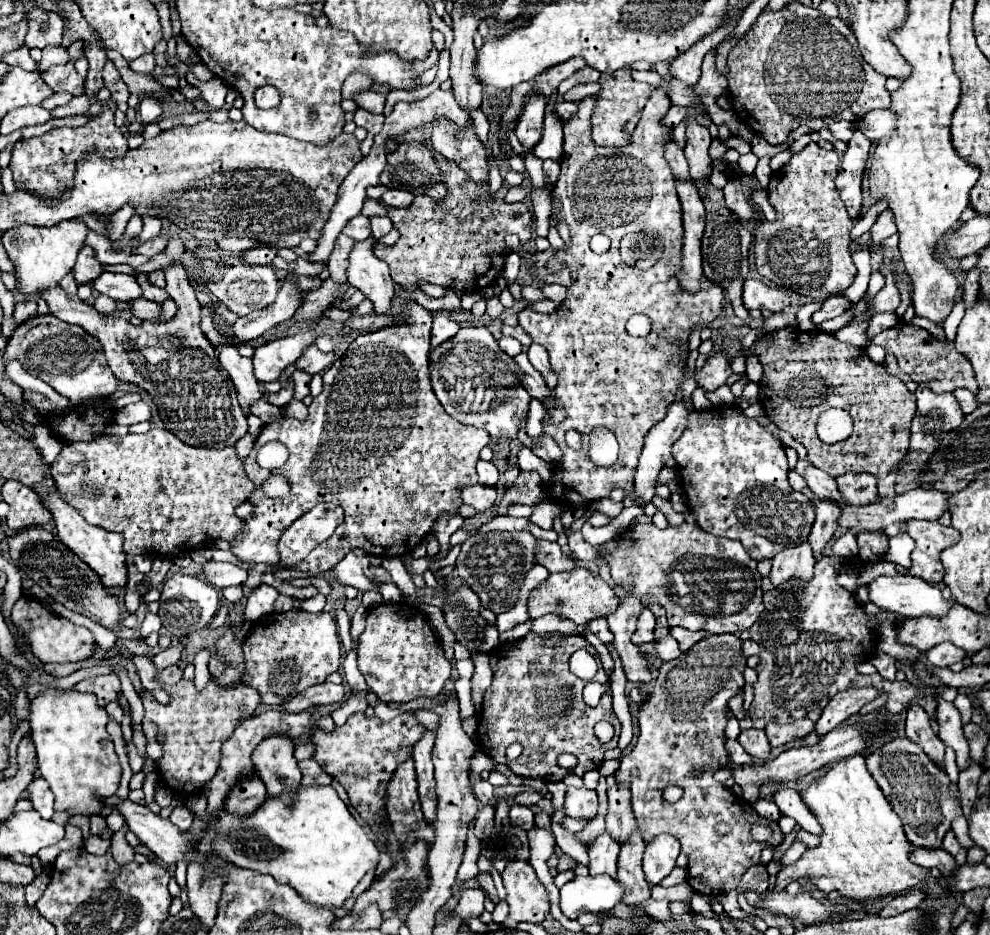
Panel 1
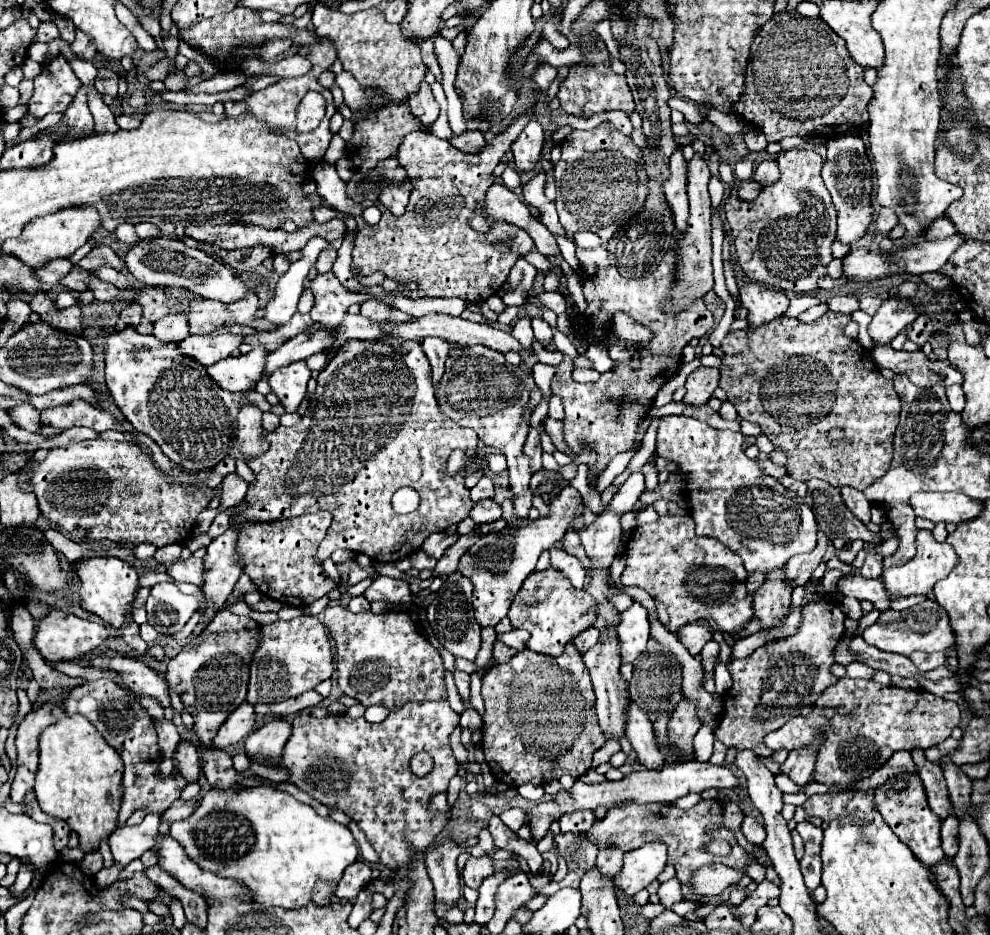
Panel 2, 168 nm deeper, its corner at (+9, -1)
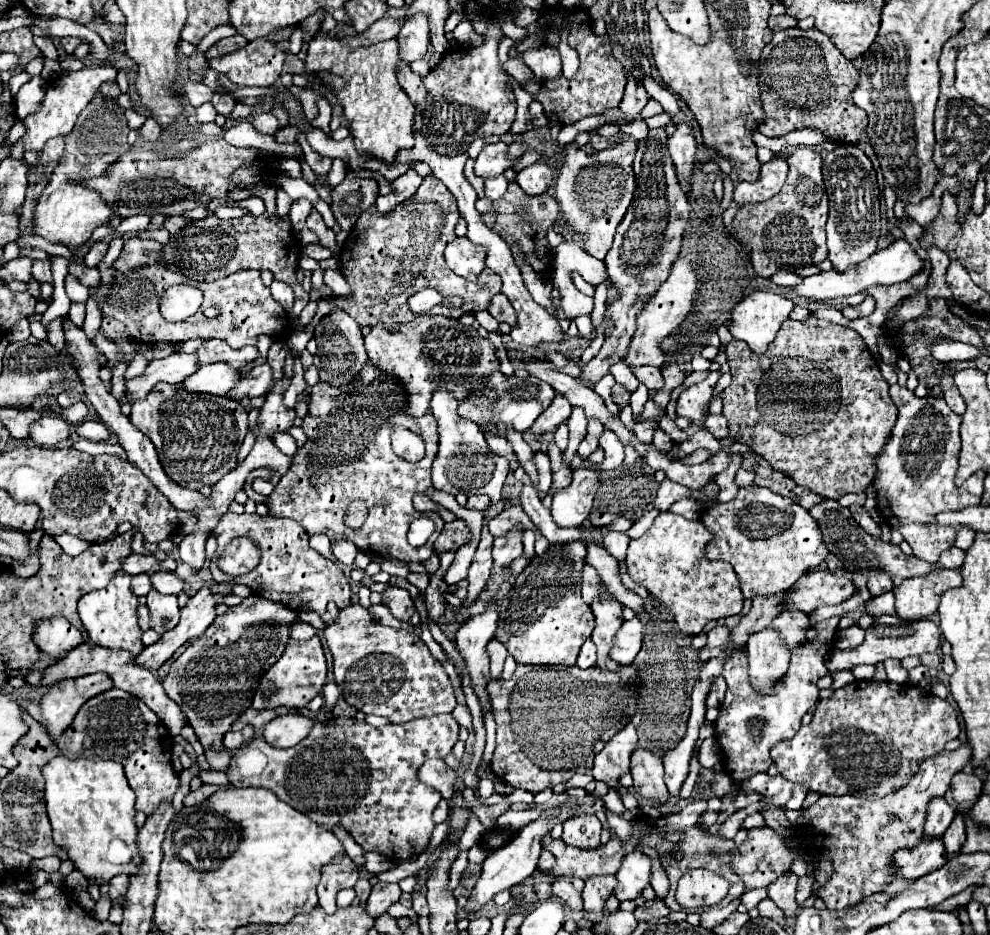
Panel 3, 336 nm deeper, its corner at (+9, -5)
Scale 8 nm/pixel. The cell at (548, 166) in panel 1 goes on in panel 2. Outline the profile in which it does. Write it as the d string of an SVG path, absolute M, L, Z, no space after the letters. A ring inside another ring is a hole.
M553 235L556 239L556 242L561 250L561 254L563 259L568 263L570 267L576 272L580 273L582 271L580 269L580 263L576 259L575 255L575 245L570 238L560 236L560 235Z

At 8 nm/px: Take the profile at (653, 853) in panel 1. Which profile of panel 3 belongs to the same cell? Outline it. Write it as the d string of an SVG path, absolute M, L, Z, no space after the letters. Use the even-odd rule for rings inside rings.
M632 851L628 853L628 857L624 857L616 879L618 885L614 889L614 895L618 901L626 901L626 899L636 899L642 889L650 883L650 867L652 867L652 859L640 851Z

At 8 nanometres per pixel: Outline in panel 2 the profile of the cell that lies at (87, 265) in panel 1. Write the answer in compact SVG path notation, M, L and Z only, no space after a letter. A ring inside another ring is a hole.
M98 245L98 247L94 247L84 259L78 261L78 267L84 269L84 271L96 271L96 269L100 269L100 267L104 267L104 265L114 267L114 269L118 269L118 271L122 271L122 267L124 267L122 259L120 259L108 245Z

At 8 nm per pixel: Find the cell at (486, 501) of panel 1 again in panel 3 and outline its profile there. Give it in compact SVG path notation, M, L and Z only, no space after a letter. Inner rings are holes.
M506 507L498 517L494 517L488 523L488 529L494 537L502 537L504 533L510 533L512 529L516 529L516 525L520 525L520 531L532 529L536 531L536 525L530 521L530 517L524 513L522 507Z

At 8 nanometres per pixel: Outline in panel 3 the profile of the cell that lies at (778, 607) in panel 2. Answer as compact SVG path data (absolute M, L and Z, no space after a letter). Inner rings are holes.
M764 629L752 633L748 639L748 659L750 659L750 681L752 689L760 695L772 695L776 681L780 681L790 663L790 651L774 629Z

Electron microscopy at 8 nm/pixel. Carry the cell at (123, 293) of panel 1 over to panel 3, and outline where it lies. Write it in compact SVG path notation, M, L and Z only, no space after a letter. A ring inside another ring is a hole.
M34 261L32 265L32 277L36 281L48 281L52 283L52 273L50 273L50 261Z

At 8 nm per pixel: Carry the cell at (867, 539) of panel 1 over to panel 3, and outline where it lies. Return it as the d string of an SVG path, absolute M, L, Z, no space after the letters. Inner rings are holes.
M874 573L870 579L868 579L868 591L872 593L872 597L876 595L884 595L888 591L894 589L894 581L888 573Z

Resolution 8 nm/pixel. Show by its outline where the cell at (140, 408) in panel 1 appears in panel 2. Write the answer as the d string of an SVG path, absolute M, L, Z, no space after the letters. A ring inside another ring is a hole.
M76 401L72 405L62 405L62 407L54 407L54 409L46 409L40 415L42 415L44 427L54 427L58 431L82 425L82 427L90 427L90 429L102 433L106 429L114 429L114 427L122 425L122 421L116 419L114 413L100 411L94 405L88 405L84 401Z

